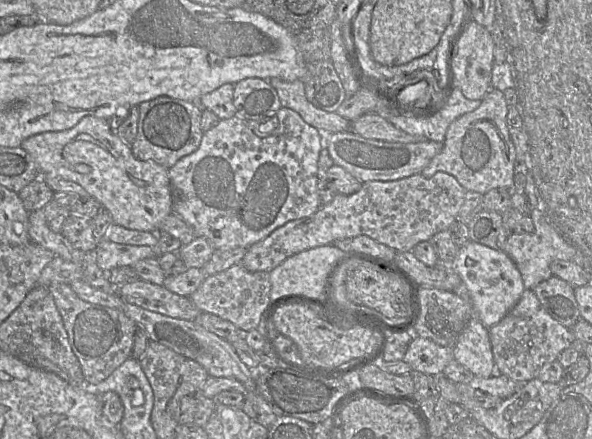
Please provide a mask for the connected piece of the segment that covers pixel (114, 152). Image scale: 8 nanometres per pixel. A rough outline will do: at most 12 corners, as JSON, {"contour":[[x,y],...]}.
{"contour":[[108,119],[30,136],[40,174],[81,185],[116,225],[158,233],[168,169]]}

